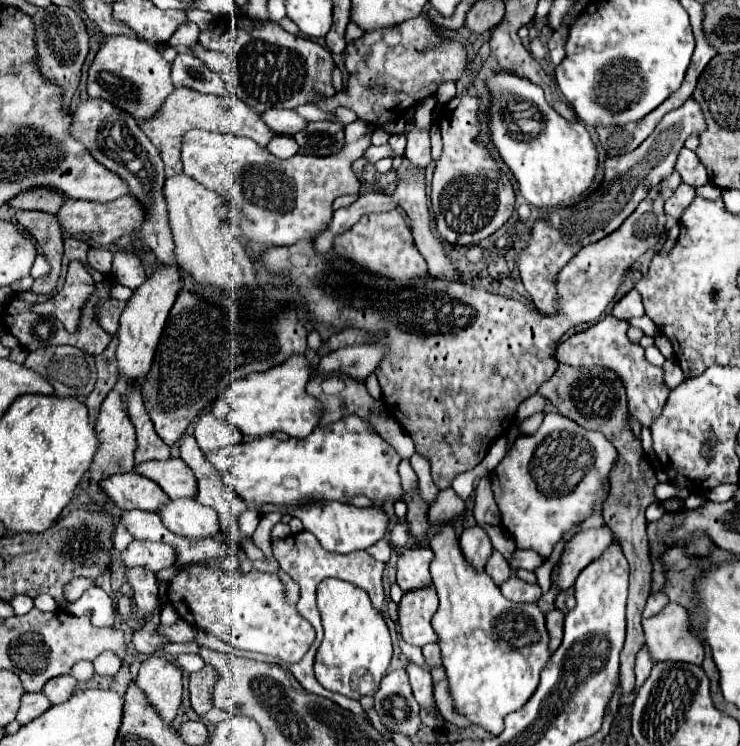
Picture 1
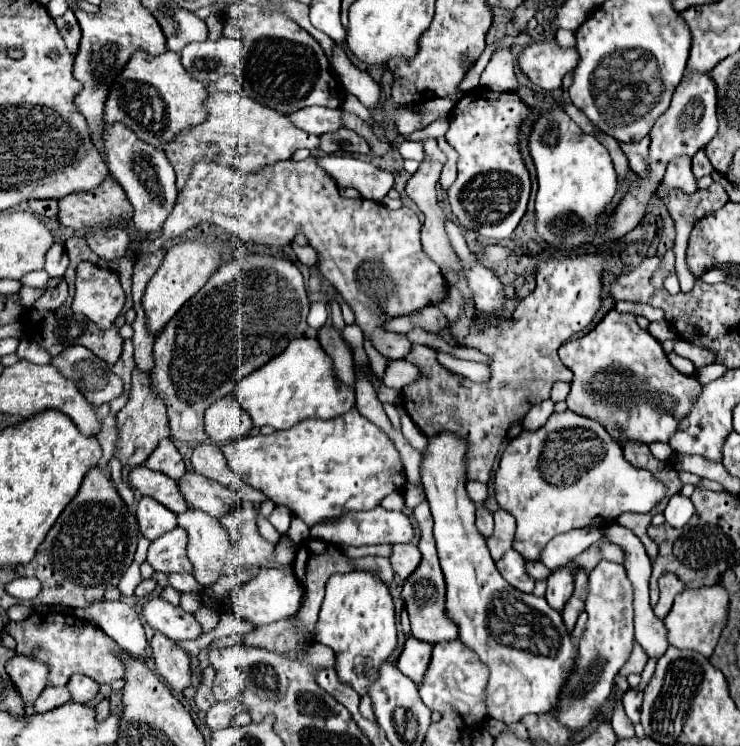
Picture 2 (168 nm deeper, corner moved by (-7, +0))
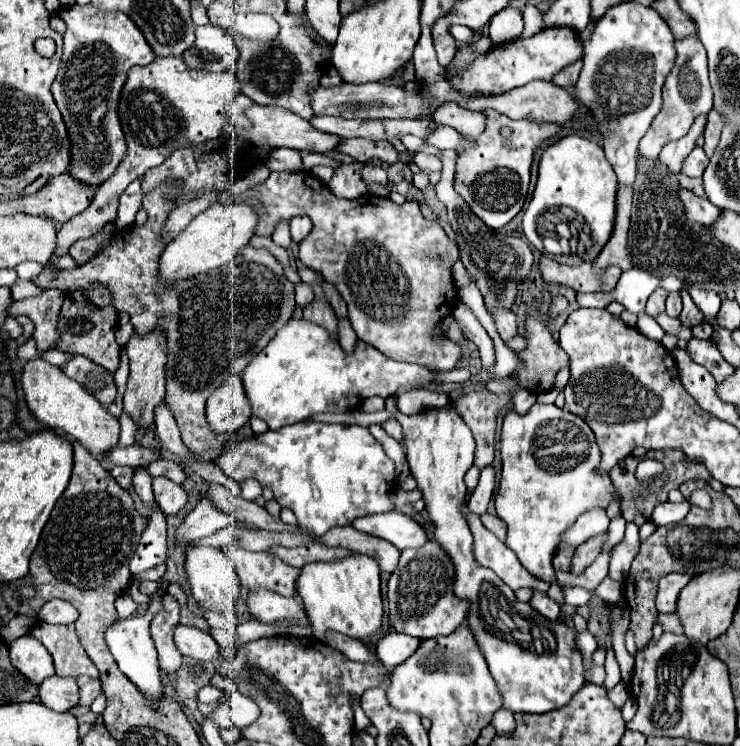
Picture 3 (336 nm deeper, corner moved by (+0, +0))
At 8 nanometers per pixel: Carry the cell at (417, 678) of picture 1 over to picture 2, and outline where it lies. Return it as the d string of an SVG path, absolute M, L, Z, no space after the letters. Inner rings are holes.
M409 636L403 648L403 654L397 660L397 668L413 682L419 684L423 680L423 674L427 672L427 664L431 662L431 650L433 650L431 644Z

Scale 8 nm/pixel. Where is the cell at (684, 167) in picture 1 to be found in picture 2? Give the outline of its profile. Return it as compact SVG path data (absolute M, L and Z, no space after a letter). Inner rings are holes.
M699 150L693 156L693 174L695 174L695 178L703 178L703 176L713 174L713 166L711 166L709 158L705 156L705 150Z

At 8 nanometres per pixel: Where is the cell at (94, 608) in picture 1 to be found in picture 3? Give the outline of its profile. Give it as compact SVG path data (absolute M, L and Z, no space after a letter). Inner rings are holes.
M164 592L152 596L150 606L148 606L144 616L134 616L134 618L118 620L106 632L106 644L108 644L110 652L112 652L118 668L140 690L140 694L146 698L146 702L148 702L148 706L152 710L158 710L160 698L164 698L164 684L162 684L162 678L160 678L158 656L156 656L156 648L154 648L154 642L152 642L152 636L150 636L150 622L162 610L162 596L164 596Z

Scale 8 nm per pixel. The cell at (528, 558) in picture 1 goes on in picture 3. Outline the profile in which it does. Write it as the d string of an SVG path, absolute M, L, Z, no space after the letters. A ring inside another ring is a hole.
M596 506L596 510L586 510L572 524L572 528L562 536L562 542L560 542L558 550L566 548L566 546L584 544L588 538L592 538L592 536L596 536L600 532L606 532L608 524L610 524L610 518L606 516L606 510L600 510L600 506Z

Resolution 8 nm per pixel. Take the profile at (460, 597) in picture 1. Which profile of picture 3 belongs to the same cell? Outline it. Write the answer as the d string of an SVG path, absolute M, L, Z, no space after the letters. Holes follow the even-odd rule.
M395 397L385 400L386 408L402 426L406 456L410 472L424 494L426 510L434 522L434 540L448 552L456 568L454 592L472 602L468 612L468 626L472 628L492 678L504 698L504 708L512 712L550 712L566 706L572 696L584 686L582 656L574 646L574 628L562 622L542 618L532 606L518 602L514 592L488 568L476 564L472 556L472 532L460 512L466 498L464 474L472 466L474 438L466 422L452 410L452 406L430 408L422 414L400 414Z

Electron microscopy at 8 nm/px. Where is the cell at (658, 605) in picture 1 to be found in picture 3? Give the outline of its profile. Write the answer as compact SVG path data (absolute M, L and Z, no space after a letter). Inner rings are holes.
M668 574L668 576L660 578L658 598L656 598L658 612L674 612L678 594L690 580L692 580L692 576L688 576L688 574Z

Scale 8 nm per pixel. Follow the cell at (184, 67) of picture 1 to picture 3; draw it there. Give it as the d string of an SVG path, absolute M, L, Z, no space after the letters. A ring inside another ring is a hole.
M214 24L196 28L196 42L184 52L184 62L196 70L228 70L238 60L238 48L232 34Z

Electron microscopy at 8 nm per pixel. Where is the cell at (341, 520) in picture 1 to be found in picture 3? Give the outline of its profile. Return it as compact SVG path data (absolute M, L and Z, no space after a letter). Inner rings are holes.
M398 512L364 516L354 520L352 526L364 534L372 534L388 540L398 550L420 548L428 540L428 532L414 518Z

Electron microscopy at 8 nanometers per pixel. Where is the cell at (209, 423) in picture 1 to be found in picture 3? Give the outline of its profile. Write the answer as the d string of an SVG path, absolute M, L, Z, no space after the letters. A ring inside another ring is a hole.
M230 374L206 402L206 418L214 432L230 434L250 420L252 408L244 394L242 376Z

